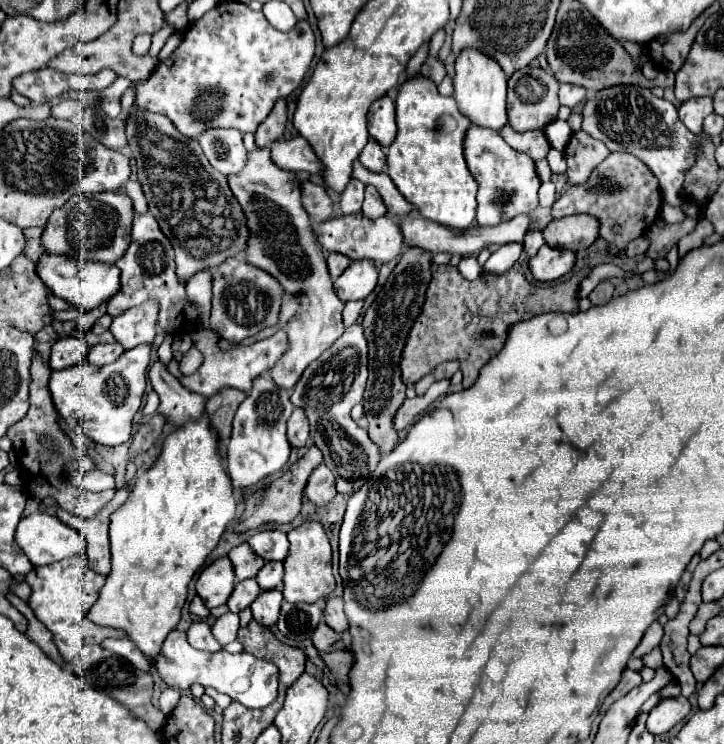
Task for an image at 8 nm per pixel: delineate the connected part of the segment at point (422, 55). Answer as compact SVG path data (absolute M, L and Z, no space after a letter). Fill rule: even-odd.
M424 45L424 47L410 59L410 63L408 63L408 67L406 67L406 79L412 79L412 77L418 75L420 65L426 61L426 57L428 57L428 45Z

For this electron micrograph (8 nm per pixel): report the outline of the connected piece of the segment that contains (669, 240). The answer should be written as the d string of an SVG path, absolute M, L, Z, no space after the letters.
M686 217L682 223L676 223L676 225L666 225L662 229L658 229L656 225L652 225L644 235L650 239L650 249L646 251L648 257L652 259L660 259L660 257L666 257L668 251L672 247L676 247L676 243L680 241L680 237L688 235L692 229L696 227L696 219L690 219Z

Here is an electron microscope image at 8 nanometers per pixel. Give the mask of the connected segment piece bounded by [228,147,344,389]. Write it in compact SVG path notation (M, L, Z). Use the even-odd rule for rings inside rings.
M270 147L252 151L242 173L228 177L228 185L242 205L248 221L248 249L244 257L250 265L256 265L280 281L286 295L302 295L308 299L306 311L288 321L288 349L280 361L268 371L272 381L284 389L292 389L310 361L320 357L342 333L342 309L344 303L332 289L332 279L326 267L326 255L322 245L312 233L312 221L300 201L300 185L296 173L284 171L272 163Z

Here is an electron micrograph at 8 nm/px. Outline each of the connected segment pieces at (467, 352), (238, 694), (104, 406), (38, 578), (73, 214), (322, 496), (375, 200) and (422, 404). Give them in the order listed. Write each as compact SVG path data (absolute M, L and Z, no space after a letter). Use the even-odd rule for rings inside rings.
M518 263L510 271L506 271L502 275L484 273L476 281L464 279L458 273L458 269L452 267L452 265L436 267L436 271L432 273L432 281L428 285L428 291L426 291L426 299L424 299L420 317L416 317L412 329L408 331L408 341L404 345L404 353L402 353L402 361L400 361L402 381L404 383L416 383L424 375L434 371L436 365L440 365L444 361L458 361L460 363L460 371L464 373L464 387L472 387L474 381L478 379L480 369L504 347L504 341L508 337L510 325L526 321L526 319L532 319L532 317L548 313L548 311L576 313L578 311L578 289L580 289L580 283L588 277L590 269L592 267L584 267L572 279L556 283L558 285L558 291L556 291L556 285L534 287L532 283L528 283Z
M178 629L170 631L170 635L166 637L166 643L156 657L156 669L170 687L190 689L194 683L200 683L202 687L214 687L216 691L232 697L248 709L264 709L276 699L278 691L278 669L274 663L258 659L246 651L234 655L226 649L220 649L216 653L198 651L190 647L190 643L186 641L186 633Z
M144 343L124 351L114 363L106 367L94 367L88 361L82 361L80 365L52 371L48 389L58 415L74 431L88 435L96 443L110 447L126 443L132 437L132 419L140 409L146 391L150 351L152 343Z
M78 553L76 557L68 557L68 559L56 561L52 565L34 567L24 577L24 581L32 587L32 595L28 601L30 607L34 609L38 619L52 631L54 643L66 665L74 663L74 659L78 657L80 647L84 643L102 643L108 637L112 637L112 639L122 637L122 633L116 629L98 627L92 621L88 621L88 613L90 613L92 605L96 603L106 577L88 567L86 553Z
M80 193L56 209L42 233L42 247L52 255L66 255L80 261L118 261L130 245L130 227L134 219L132 201L124 193Z
M324 463L312 471L304 493L314 505L328 505L334 499L334 495L336 495L334 475Z
M370 185L366 187L366 199L364 199L364 205L362 205L362 213L368 219L378 219L378 217L386 215L386 205L384 205L382 197Z
M444 379L444 381L434 383L422 397L406 399L404 405L398 409L398 413L396 413L396 417L394 417L394 427L400 431L400 429L412 425L422 413L426 413L426 411L436 403L438 397L442 397L442 395L448 391L448 385L450 385L450 381Z

